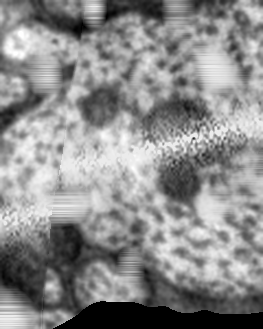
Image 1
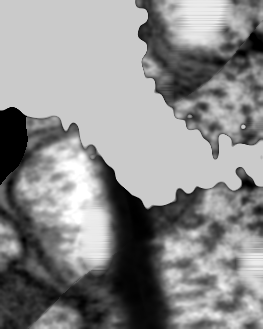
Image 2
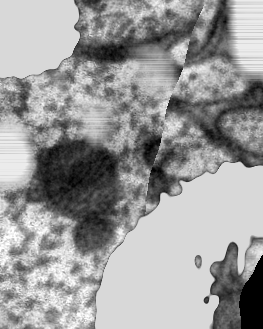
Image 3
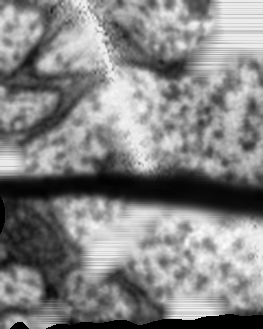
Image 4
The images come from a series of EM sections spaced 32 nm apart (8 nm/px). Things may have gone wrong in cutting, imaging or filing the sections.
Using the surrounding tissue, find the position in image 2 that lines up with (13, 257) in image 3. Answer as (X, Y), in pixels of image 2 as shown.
(205, 285)

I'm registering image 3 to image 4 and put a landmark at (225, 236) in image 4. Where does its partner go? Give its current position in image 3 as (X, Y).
(35, 276)

